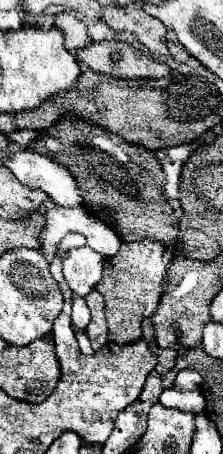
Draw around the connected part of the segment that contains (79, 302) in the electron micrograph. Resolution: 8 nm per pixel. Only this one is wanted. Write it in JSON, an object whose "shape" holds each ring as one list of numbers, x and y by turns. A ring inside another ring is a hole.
{"shape":[[73,299,73,321,71,321,73,331,75,331,75,333,77,333,77,331,85,333,89,319,91,319,91,317,89,317,89,307,87,307,85,299]]}

